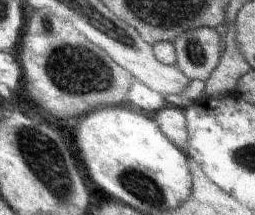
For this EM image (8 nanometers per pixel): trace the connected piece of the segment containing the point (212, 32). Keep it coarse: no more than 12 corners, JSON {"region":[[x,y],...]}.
{"region":[[218,28],[174,38],[177,69],[207,81],[221,59]]}

